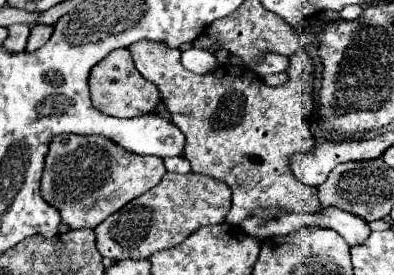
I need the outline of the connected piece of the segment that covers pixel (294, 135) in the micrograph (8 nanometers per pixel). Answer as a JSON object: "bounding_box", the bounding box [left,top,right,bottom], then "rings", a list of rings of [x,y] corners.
{"bounding_box":[130,39,316,225],"rings":[[[144,39],[134,43],[130,47],[130,53],[140,75],[158,87],[162,103],[170,111],[174,125],[186,135],[184,157],[192,163],[192,171],[224,181],[232,189],[232,209],[226,215],[226,223],[240,225],[246,219],[246,215],[256,207],[282,205],[286,209],[294,209],[296,213],[316,211],[316,189],[300,183],[288,167],[288,155],[298,151],[310,151],[310,147],[314,147],[316,143],[308,125],[308,117],[314,109],[314,61],[304,49],[300,49],[290,59],[288,83],[274,89],[262,83],[262,79],[256,77],[256,73],[234,65],[220,65],[214,73],[206,75],[190,73],[180,63],[180,49],[172,49],[166,43]]]}

